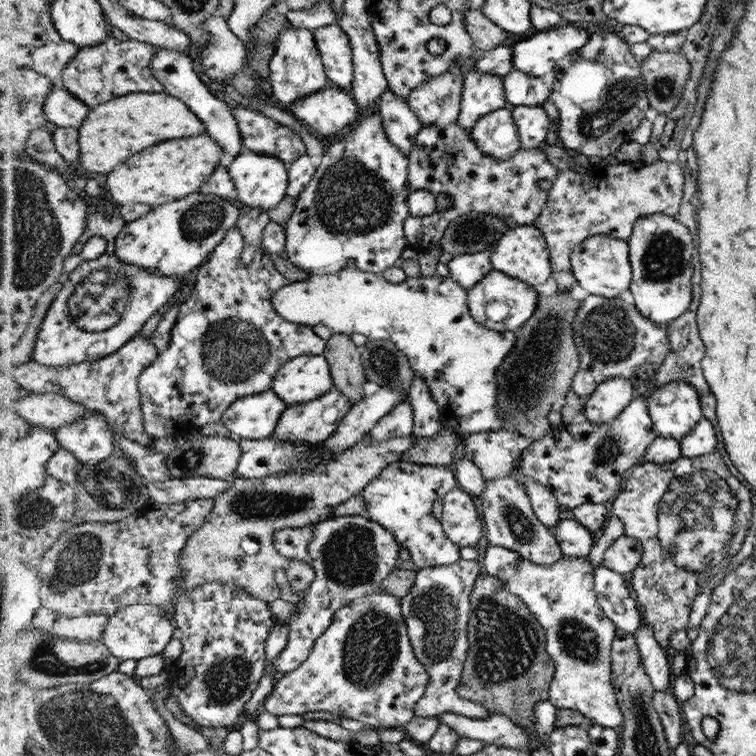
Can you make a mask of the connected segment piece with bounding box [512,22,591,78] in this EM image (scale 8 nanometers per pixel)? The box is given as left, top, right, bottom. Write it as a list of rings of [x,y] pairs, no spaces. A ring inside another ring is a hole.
[[[564,22],[552,29],[546,29],[540,33],[532,34],[529,37],[522,38],[520,42],[512,47],[512,64],[513,68],[518,69],[526,74],[545,77],[551,75],[554,67],[584,46],[591,34],[587,29],[578,24],[568,24]]]

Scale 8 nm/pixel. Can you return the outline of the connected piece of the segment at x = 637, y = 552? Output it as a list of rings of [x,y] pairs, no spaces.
[[[622,535],[604,551],[603,563],[614,572],[634,572],[642,560],[643,543],[639,539]]]

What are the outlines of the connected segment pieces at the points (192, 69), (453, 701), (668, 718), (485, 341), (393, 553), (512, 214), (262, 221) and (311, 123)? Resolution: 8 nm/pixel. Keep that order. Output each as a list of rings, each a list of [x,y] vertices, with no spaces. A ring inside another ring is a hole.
[[[159,48],[159,53],[152,60],[152,69],[155,70],[155,75],[160,79],[160,82],[167,86],[167,92],[171,95],[176,95],[183,99],[204,119],[207,123],[207,130],[213,138],[223,147],[226,154],[231,154],[234,157],[240,156],[246,151],[245,141],[242,137],[242,129],[240,129],[240,121],[232,111],[232,106],[221,100],[210,90],[210,86],[198,76],[194,60],[187,53],[178,50],[170,50],[170,48]]]
[[[460,560],[451,565],[426,567],[416,572],[415,584],[412,585],[411,592],[400,598],[404,602],[404,614],[408,614],[407,634],[412,634],[412,646],[416,646],[416,657],[424,664],[426,671],[431,675],[428,682],[427,692],[416,702],[414,714],[420,717],[439,717],[440,714],[452,713],[457,715],[467,715],[468,718],[487,718],[490,714],[486,707],[478,705],[465,698],[460,698],[457,688],[461,678],[463,678],[463,666],[468,657],[468,622],[472,609],[470,602],[470,592],[476,582],[478,575],[482,573],[483,567],[479,560]]]
[[[654,690],[652,705],[660,714],[668,746],[675,750],[676,746],[682,742],[682,724],[685,723],[680,702],[670,690],[666,692]]]
[[[349,265],[338,274],[310,273],[305,280],[288,283],[276,291],[273,303],[276,311],[288,322],[309,327],[324,324],[333,334],[351,335],[356,332],[368,339],[394,342],[432,394],[442,428],[448,427],[465,437],[500,431],[507,424],[499,409],[498,372],[514,350],[518,335],[516,331],[498,332],[480,324],[471,314],[467,288],[454,278],[436,274],[430,278],[408,277],[400,284],[393,284],[384,279],[382,273],[370,273]]]
[[[345,515],[330,518],[327,521],[318,524],[308,525],[297,529],[282,529],[274,538],[274,547],[284,557],[307,562],[315,570],[315,580],[305,590],[305,595],[296,605],[298,612],[290,616],[288,625],[290,632],[288,634],[287,646],[282,650],[275,660],[268,661],[268,668],[272,668],[272,676],[277,671],[291,673],[298,669],[315,646],[315,641],[322,637],[333,622],[335,613],[343,609],[352,601],[376,592],[382,589],[384,580],[391,576],[392,569],[397,568],[400,559],[398,551],[401,546],[394,539],[394,533],[387,531],[382,525],[372,521],[368,516]]]
[[[456,120],[455,124],[448,125],[446,129],[438,129],[438,127],[430,126],[424,127],[418,131],[417,138],[414,138],[412,149],[410,153],[408,153],[408,160],[411,162],[410,166],[410,183],[413,190],[422,190],[426,189],[432,192],[434,195],[438,195],[438,193],[444,193],[446,195],[450,195],[452,197],[452,208],[448,208],[448,210],[444,210],[444,212],[435,212],[428,217],[421,218],[420,220],[407,220],[407,238],[408,242],[413,244],[413,247],[425,246],[428,247],[428,244],[438,243],[438,240],[444,236],[444,232],[446,232],[446,228],[450,224],[451,220],[454,218],[458,218],[458,216],[464,216],[464,214],[468,214],[468,212],[480,212],[480,214],[490,214],[490,216],[496,216],[496,218],[508,218],[508,220],[514,220],[517,225],[532,225],[534,222],[538,220],[540,216],[542,216],[543,209],[546,208],[547,197],[550,196],[550,190],[553,188],[556,180],[556,168],[546,160],[546,156],[544,156],[544,151],[540,150],[540,148],[536,149],[523,149],[519,148],[519,152],[516,152],[515,156],[512,156],[508,159],[497,159],[492,157],[492,155],[488,155],[486,152],[482,150],[472,139],[472,135],[470,134],[470,130],[464,129],[458,125],[458,120]]]
[[[245,207],[243,216],[240,216],[240,220],[238,220],[237,225],[246,238],[246,250],[244,250],[240,262],[248,268],[255,258],[256,249],[262,248],[262,233],[266,224],[270,222],[267,211],[260,207]]]
[[[332,86],[312,96],[300,97],[288,110],[306,127],[318,130],[327,142],[330,137],[332,141],[337,138],[344,128],[350,129],[356,124],[360,108],[348,90]]]

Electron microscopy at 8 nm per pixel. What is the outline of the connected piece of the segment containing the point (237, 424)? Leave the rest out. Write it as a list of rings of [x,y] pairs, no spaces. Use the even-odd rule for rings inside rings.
[[[267,391],[241,398],[228,410],[223,423],[237,438],[262,440],[275,432],[288,408],[279,395]]]

